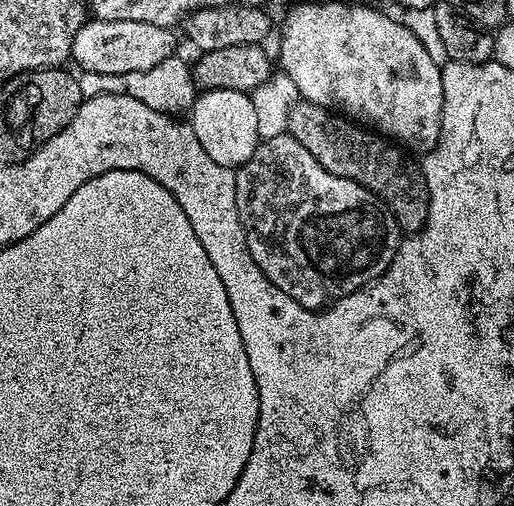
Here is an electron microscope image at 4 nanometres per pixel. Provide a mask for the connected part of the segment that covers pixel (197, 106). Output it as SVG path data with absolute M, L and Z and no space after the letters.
M205 90L193 101L187 123L193 128L195 138L203 150L207 150L219 166L227 166L234 170L241 167L247 158L257 149L259 143L259 118L255 118L253 97L247 92L235 90Z

